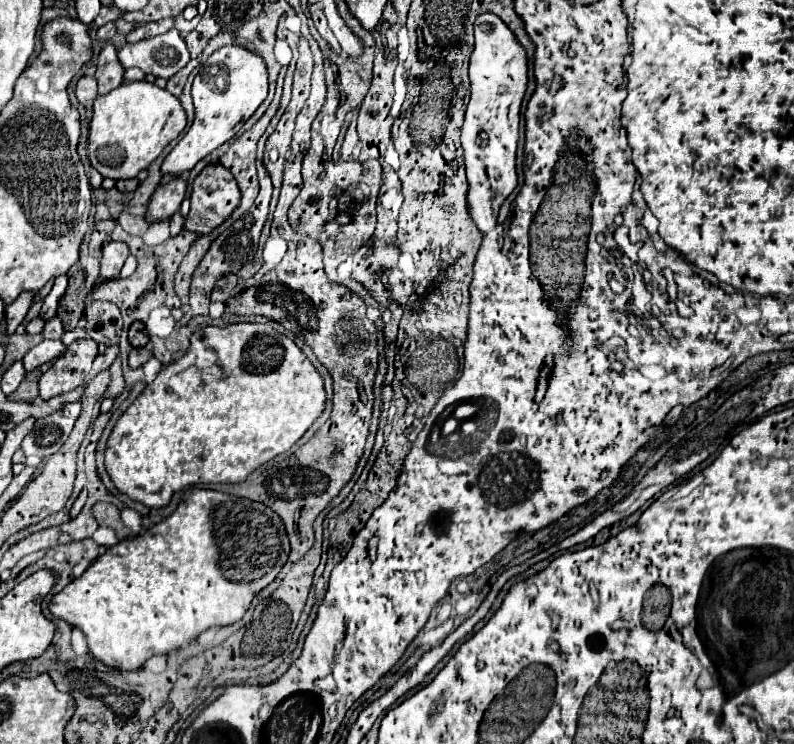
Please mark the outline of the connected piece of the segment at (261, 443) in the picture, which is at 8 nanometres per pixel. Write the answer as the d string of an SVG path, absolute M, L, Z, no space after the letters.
M232 324L226 328L208 326L194 336L190 336L190 350L176 362L164 366L158 374L158 378L146 386L146 390L128 406L128 410L120 416L116 422L108 448L106 448L106 470L114 482L114 486L130 496L136 502L142 502L150 508L164 508L170 504L172 496L188 486L194 484L236 484L240 480L246 480L256 468L262 464L274 460L278 454L288 452L304 434L306 430L320 418L326 406L326 390L324 390L324 378L314 368L314 364L308 360L308 356L294 344L294 340L286 338L278 330L274 330L270 324Z

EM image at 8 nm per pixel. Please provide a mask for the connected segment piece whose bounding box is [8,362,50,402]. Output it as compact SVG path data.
M50 362L38 366L36 370L28 372L26 378L22 380L22 384L18 386L16 392L12 392L8 398L14 402L34 402L38 400L38 378L42 376L42 372L46 372L50 368Z

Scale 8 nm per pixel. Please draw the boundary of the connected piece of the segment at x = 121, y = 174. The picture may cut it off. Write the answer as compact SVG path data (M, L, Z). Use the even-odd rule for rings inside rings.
M148 80L124 82L106 96L98 96L94 100L94 116L88 138L90 164L104 178L136 178L138 172L146 170L162 154L162 150L182 134L184 128L186 112L176 96Z

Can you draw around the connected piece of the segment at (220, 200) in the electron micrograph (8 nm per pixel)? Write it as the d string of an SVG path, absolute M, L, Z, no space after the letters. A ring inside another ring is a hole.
M208 164L198 176L196 180L192 182L192 196L190 196L190 202L192 202L192 208L190 208L190 214L184 222L184 230L188 232L194 232L198 236L206 236L210 234L212 230L216 230L224 220L230 218L230 214L234 212L234 208L238 206L238 200L242 198L240 194L240 188L234 180L234 176L222 168L220 164Z

